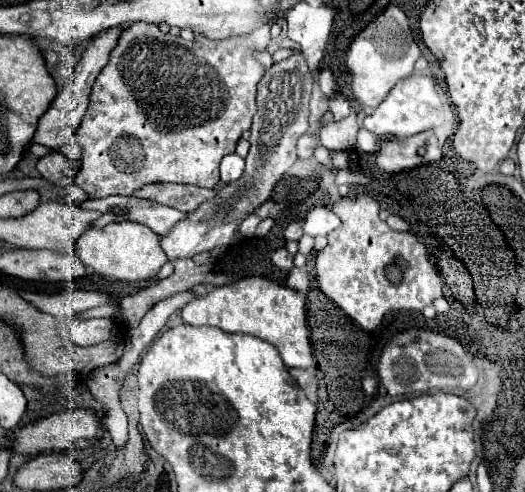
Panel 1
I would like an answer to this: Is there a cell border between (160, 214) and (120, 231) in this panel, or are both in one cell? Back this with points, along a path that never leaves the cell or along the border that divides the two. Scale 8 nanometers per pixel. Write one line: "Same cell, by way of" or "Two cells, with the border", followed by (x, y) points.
Two cells, with the border (91, 227), (105, 227), (108, 223), (123, 220), (137, 221), (150, 227), (161, 238)

